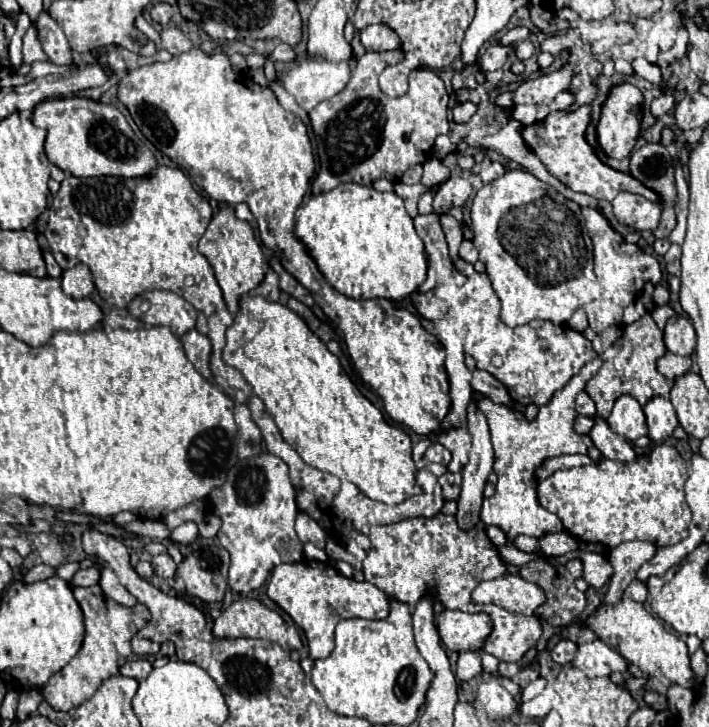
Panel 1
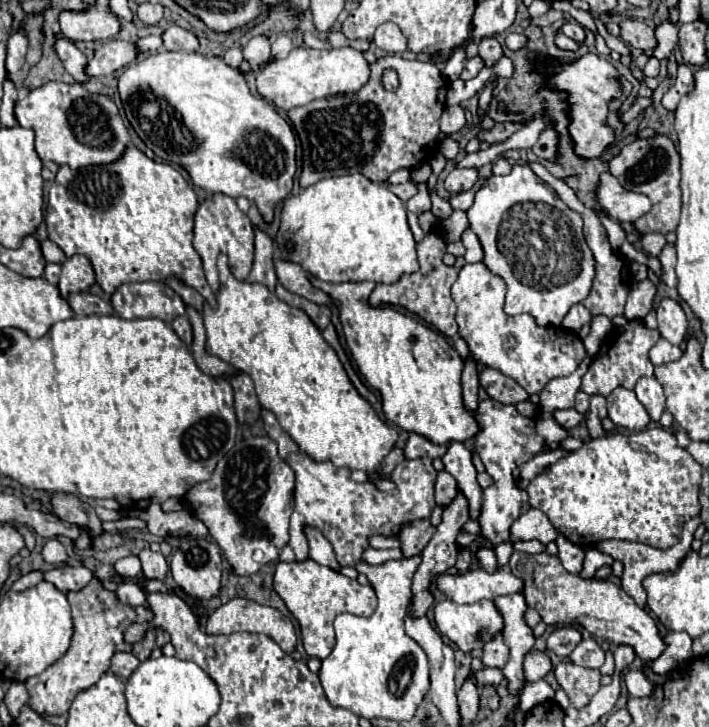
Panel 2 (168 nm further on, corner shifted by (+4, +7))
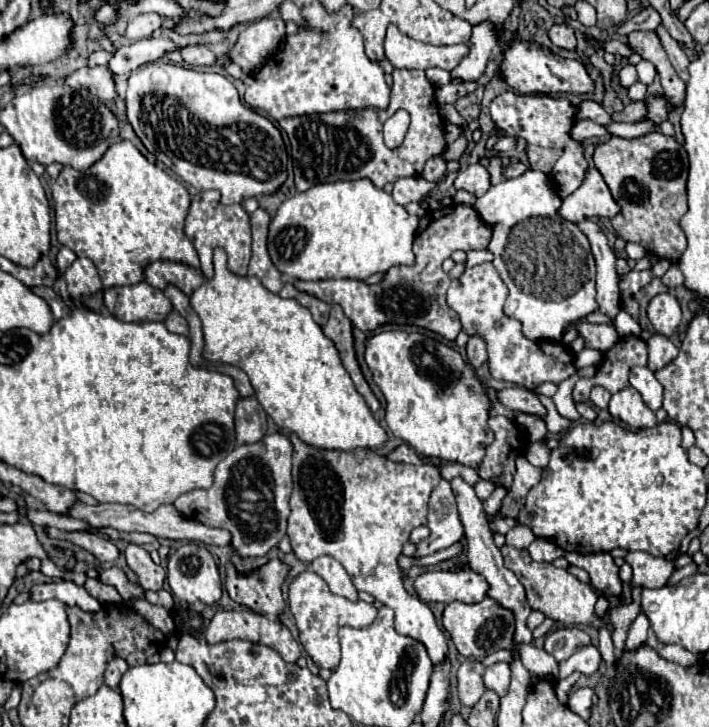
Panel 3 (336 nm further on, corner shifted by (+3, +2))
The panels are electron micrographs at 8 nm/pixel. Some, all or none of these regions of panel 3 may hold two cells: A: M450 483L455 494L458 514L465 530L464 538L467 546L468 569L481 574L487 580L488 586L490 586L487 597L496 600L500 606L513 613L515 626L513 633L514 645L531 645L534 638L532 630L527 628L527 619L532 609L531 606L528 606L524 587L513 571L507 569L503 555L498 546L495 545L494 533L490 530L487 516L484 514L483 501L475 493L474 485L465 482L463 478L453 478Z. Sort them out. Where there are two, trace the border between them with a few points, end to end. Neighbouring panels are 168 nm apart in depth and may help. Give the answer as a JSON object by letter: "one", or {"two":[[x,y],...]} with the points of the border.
{"A":"one"}

